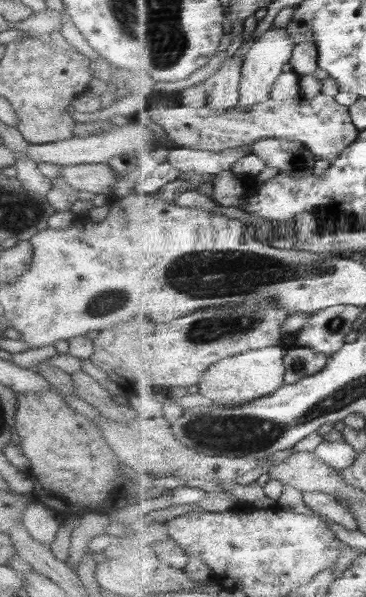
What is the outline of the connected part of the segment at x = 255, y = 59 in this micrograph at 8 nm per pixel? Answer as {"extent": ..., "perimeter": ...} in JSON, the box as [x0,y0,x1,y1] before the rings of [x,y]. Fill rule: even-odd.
{"extent":[240,29,296,109],"perimeter":[[[271,29],[261,35],[249,54],[244,59],[242,80],[240,85],[240,105],[242,109],[250,109],[259,103],[268,101],[272,97],[272,90],[277,79],[285,72],[290,64],[296,42],[287,29]]]}

